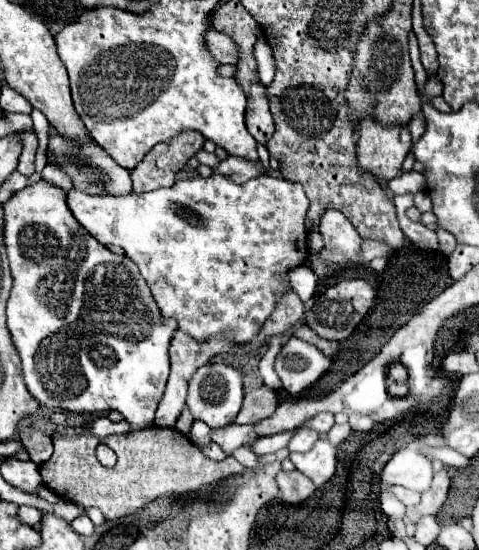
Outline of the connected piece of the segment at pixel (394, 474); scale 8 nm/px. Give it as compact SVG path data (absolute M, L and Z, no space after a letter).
M411 448L397 450L381 472L381 490L385 486L405 486L411 490L427 490L433 480L431 462Z

